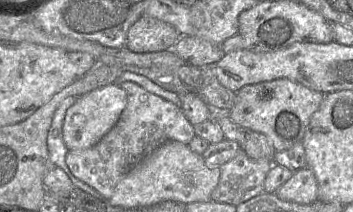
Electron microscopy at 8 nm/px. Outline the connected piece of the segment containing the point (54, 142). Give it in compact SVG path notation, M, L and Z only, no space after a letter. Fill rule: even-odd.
M70 96L62 100L54 112L52 123L47 135L47 149L50 161L56 167L61 168L65 174L73 177L76 181L78 178L71 173L65 161L68 149L63 141L62 127L66 111L76 102L77 98L78 97L76 96Z

